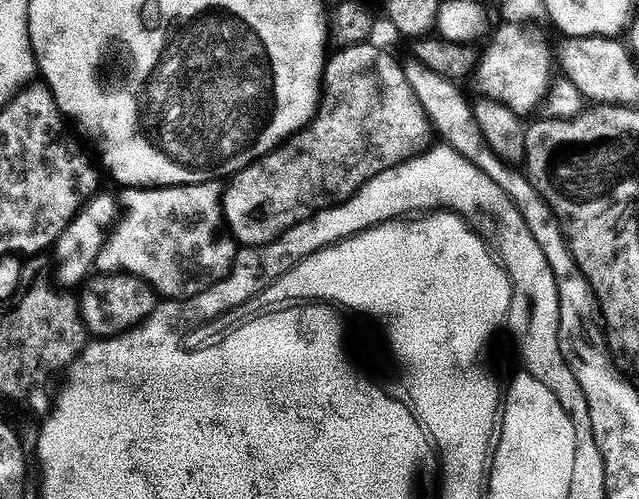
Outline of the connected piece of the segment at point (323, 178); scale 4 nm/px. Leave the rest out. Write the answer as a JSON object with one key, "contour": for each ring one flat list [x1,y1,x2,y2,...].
{"contour":[[356,42,334,51,323,72,323,102,331,106,327,114,320,113,294,140,263,155,226,183,223,215,236,243,263,246,272,242,298,222,353,197,371,178,418,157,432,145,431,121,400,68,400,59,373,43]]}

